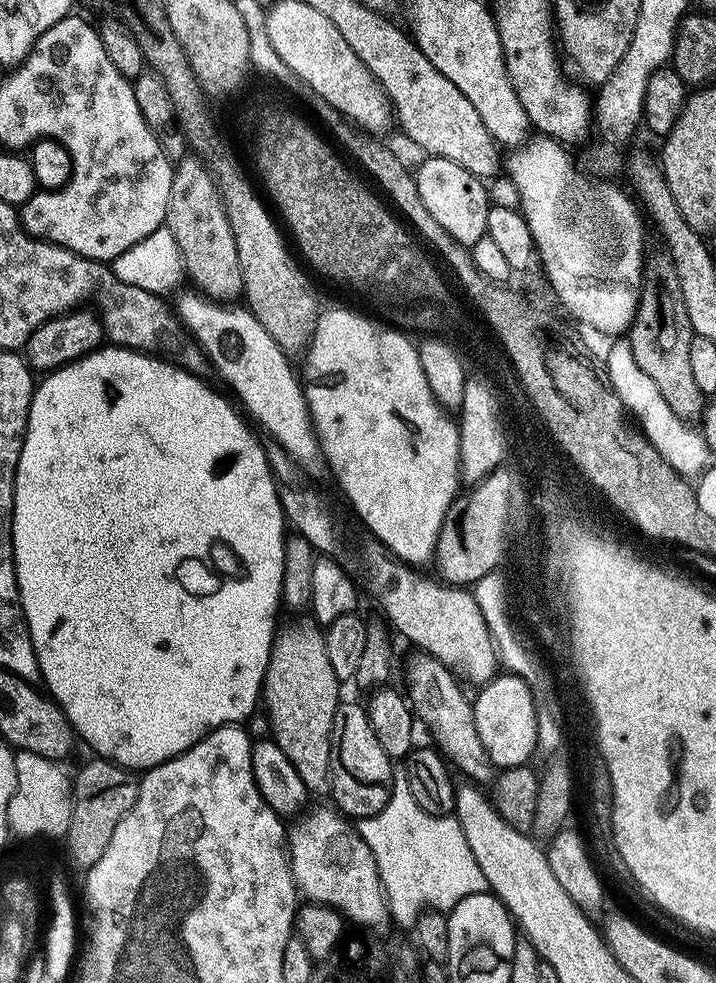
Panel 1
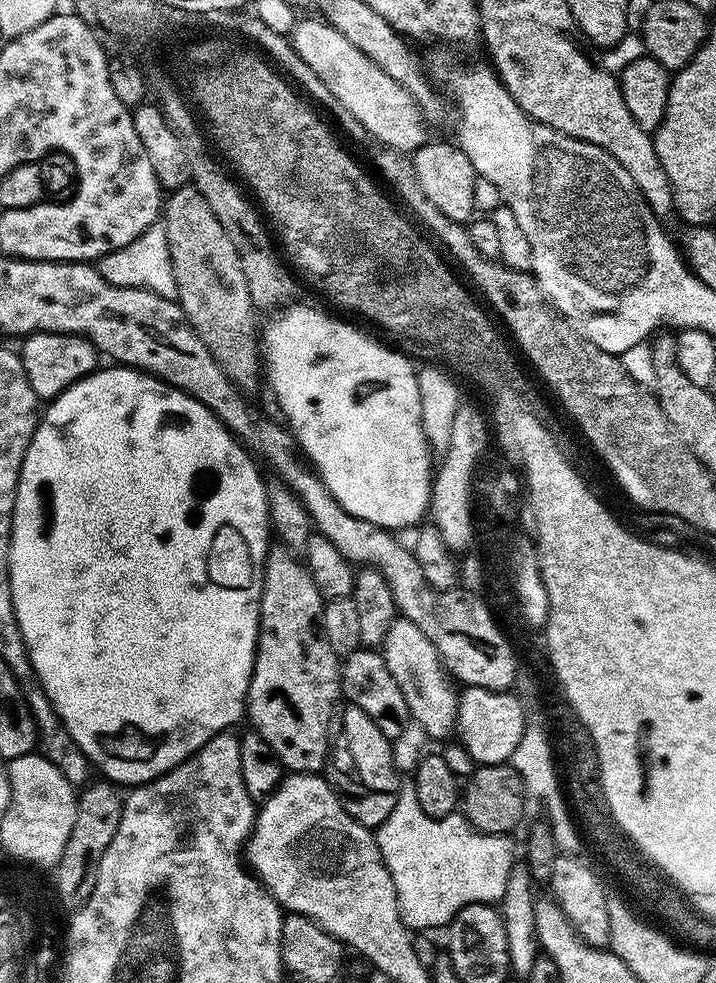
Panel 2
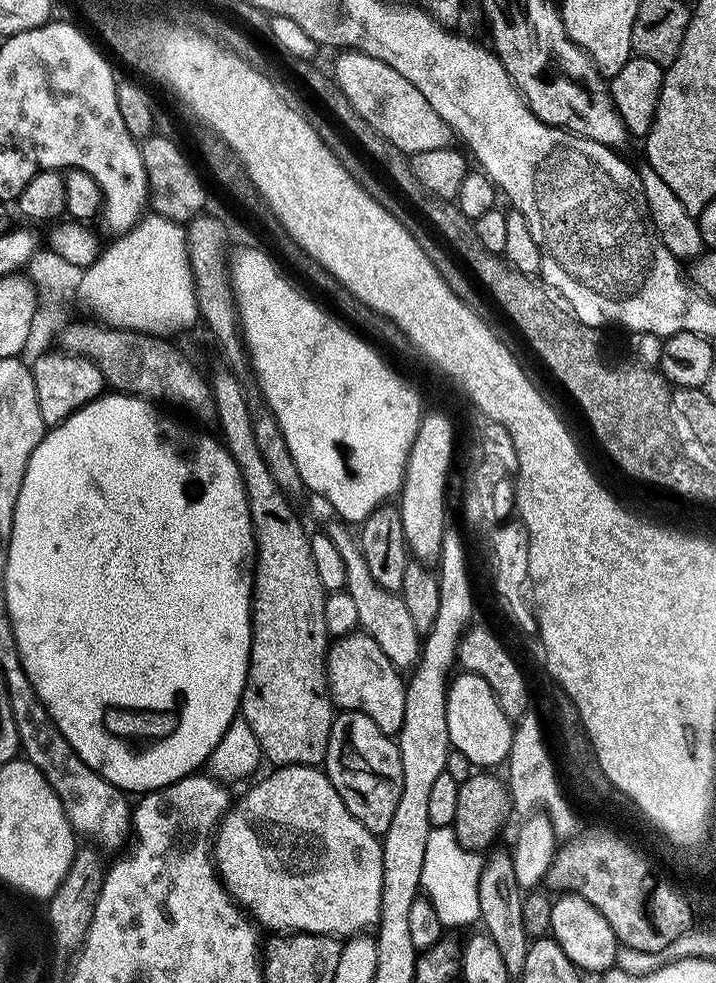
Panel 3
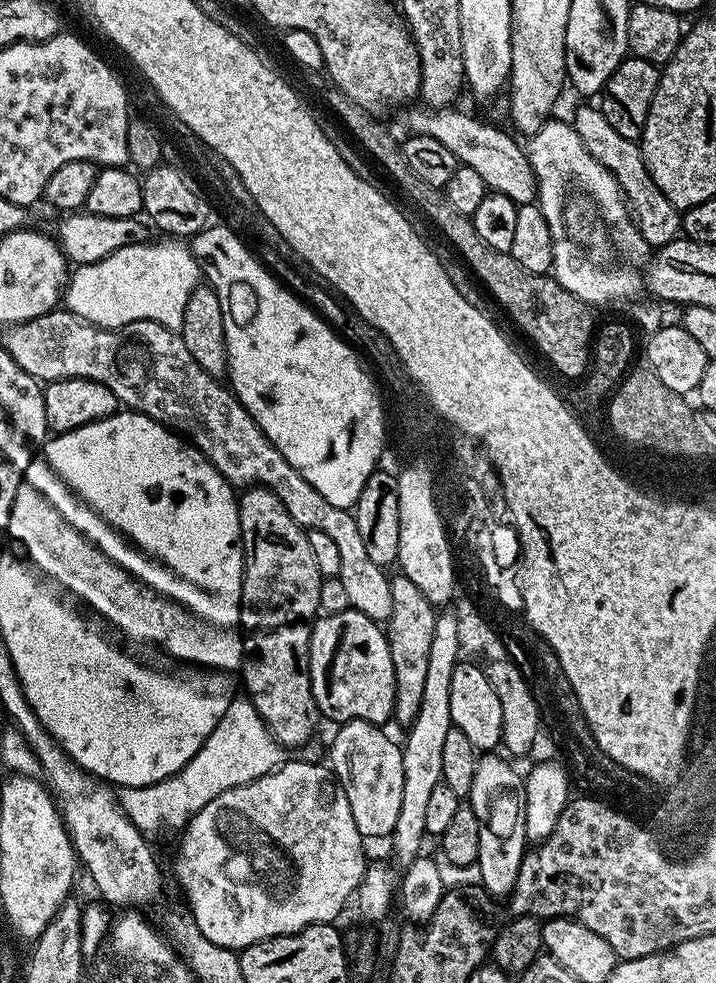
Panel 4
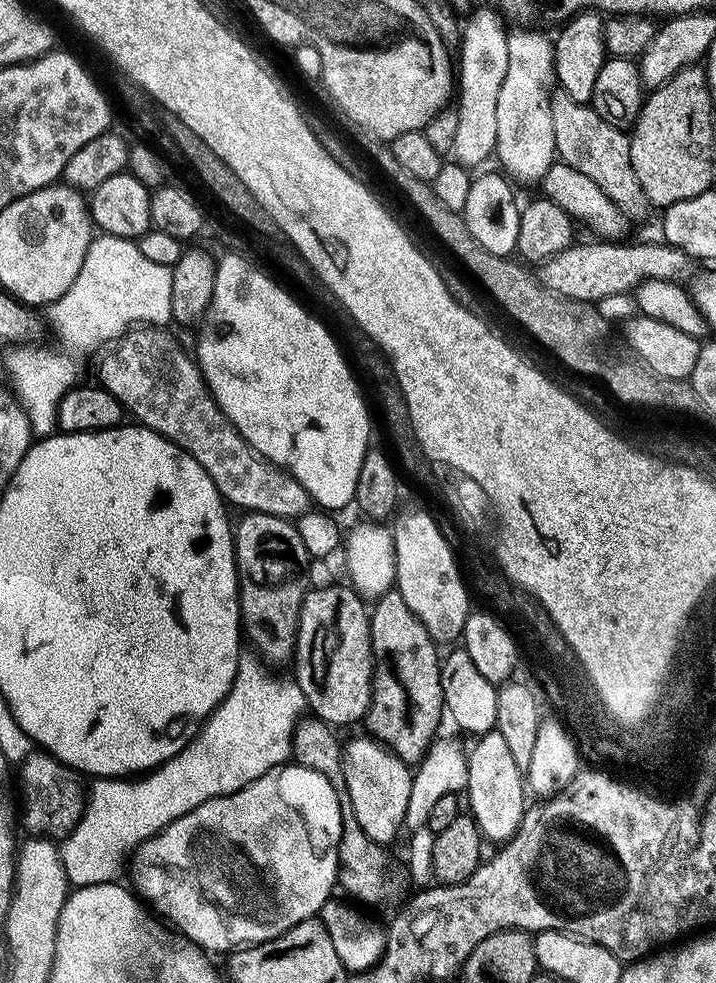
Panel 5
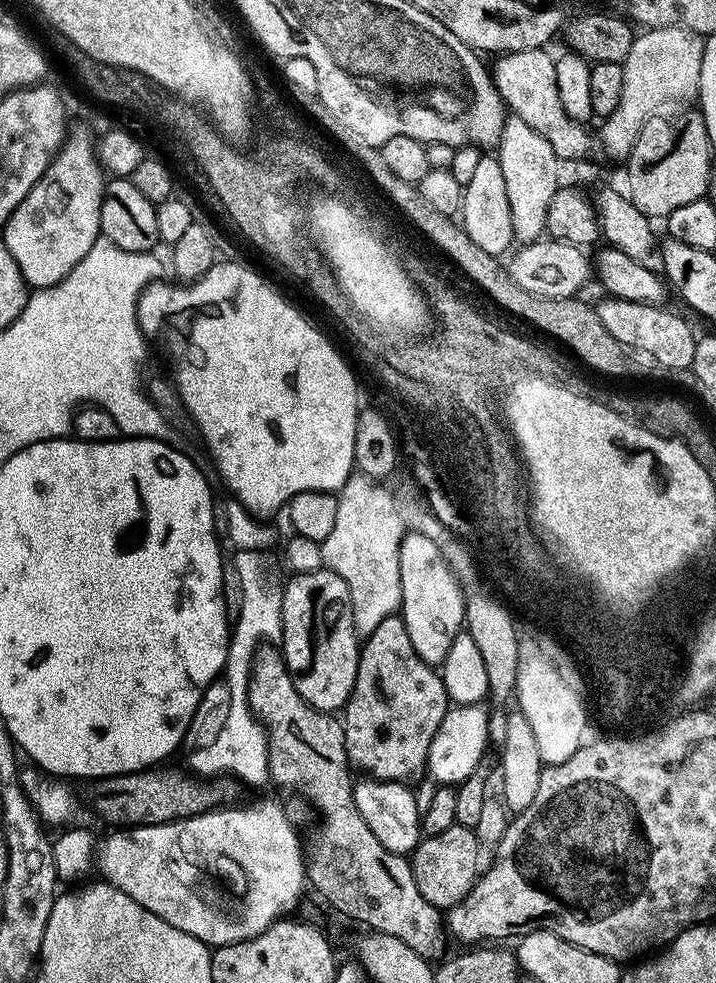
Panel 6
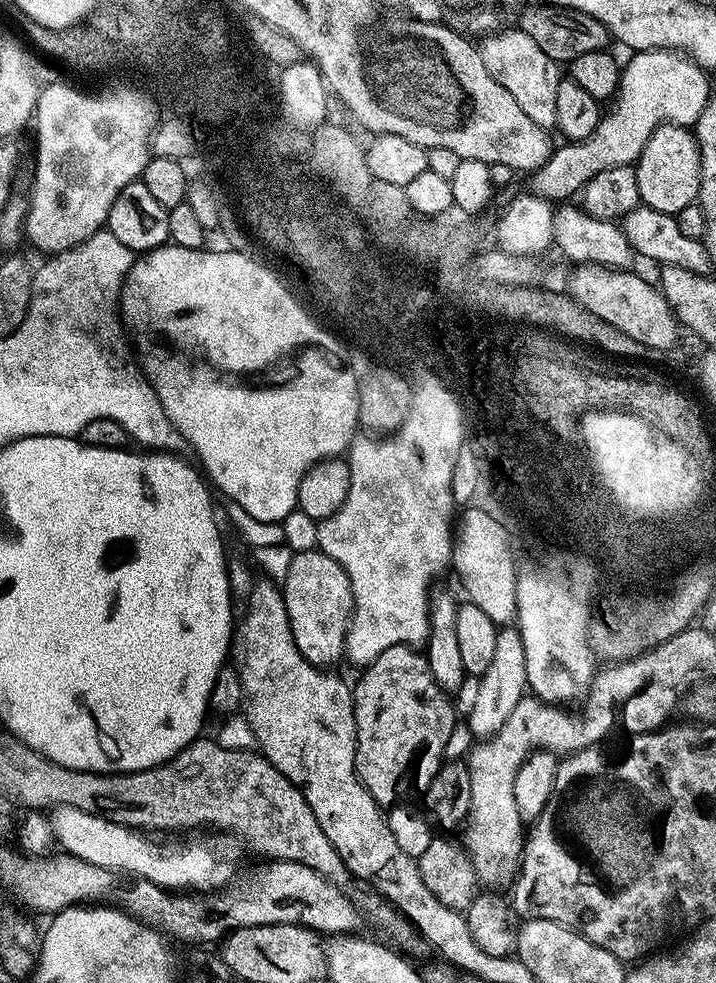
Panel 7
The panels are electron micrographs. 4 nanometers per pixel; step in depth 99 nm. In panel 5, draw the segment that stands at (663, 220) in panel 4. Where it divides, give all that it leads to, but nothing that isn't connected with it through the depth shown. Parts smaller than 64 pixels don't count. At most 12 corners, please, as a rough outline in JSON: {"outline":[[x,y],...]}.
{"outline":[[559,90],[555,155],[636,222],[650,212],[627,131]]}

